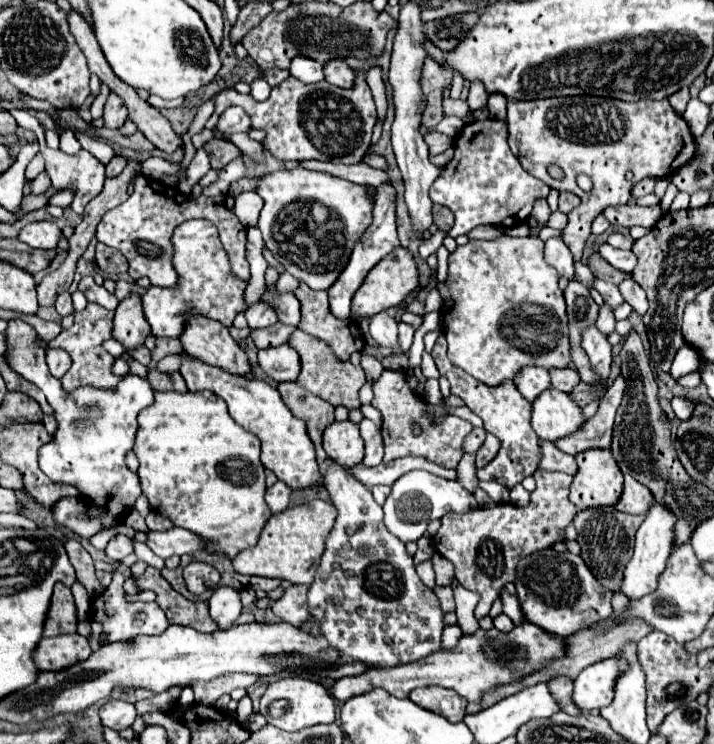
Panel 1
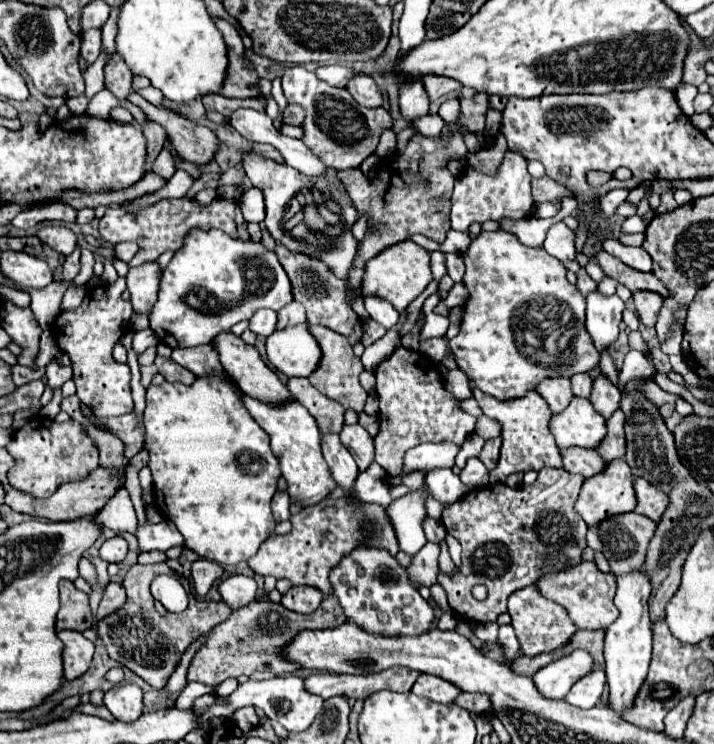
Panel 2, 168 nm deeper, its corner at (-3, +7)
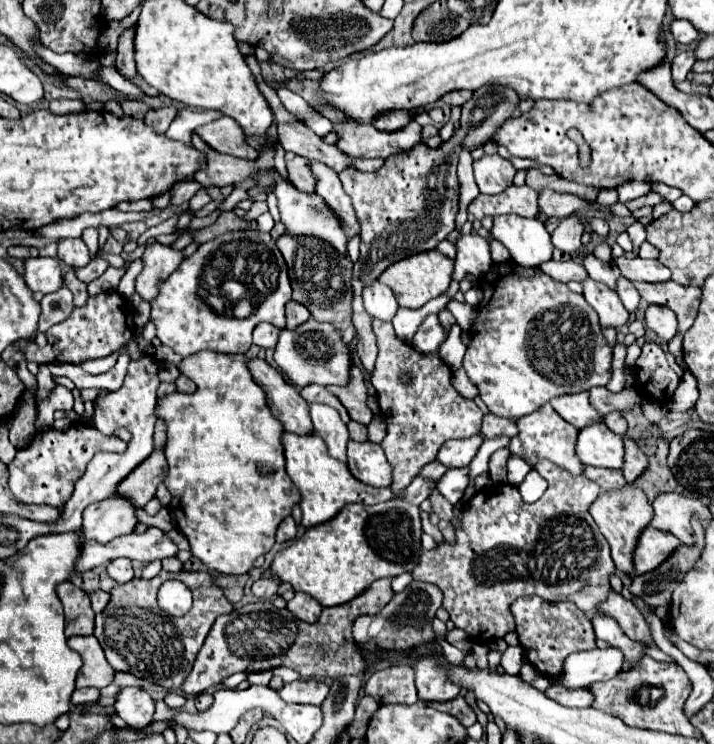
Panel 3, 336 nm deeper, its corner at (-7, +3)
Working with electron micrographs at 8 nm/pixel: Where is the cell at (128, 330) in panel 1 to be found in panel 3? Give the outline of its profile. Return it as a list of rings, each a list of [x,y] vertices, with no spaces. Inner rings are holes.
[[[153,243],[143,253],[143,271],[137,275],[137,293],[143,301],[155,301],[159,293],[159,285],[169,279],[169,275],[183,261],[181,251],[173,251],[169,245]]]

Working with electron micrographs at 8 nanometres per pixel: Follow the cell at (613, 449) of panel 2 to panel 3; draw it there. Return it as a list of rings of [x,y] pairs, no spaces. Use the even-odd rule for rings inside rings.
[[[623,435],[625,439],[625,459],[623,459],[623,475],[629,483],[633,483],[643,469],[647,467],[647,457],[643,455],[643,451],[637,447],[635,441],[631,441],[627,435]]]

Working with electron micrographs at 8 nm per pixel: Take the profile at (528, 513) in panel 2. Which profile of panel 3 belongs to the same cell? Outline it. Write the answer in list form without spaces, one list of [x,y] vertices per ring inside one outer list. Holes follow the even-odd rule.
[[[539,461],[537,473],[549,483],[539,501],[525,503],[519,489],[509,483],[475,493],[463,509],[457,543],[445,543],[439,549],[421,553],[419,563],[413,569],[413,579],[433,583],[443,591],[443,607],[451,615],[451,621],[475,641],[489,643],[509,631],[515,631],[509,607],[523,595],[539,595],[547,601],[571,601],[585,613],[591,613],[597,601],[605,599],[605,589],[609,589],[609,575],[615,571],[615,563],[609,555],[609,543],[587,511],[601,493],[599,485],[589,481],[585,475],[573,477],[549,461]]]

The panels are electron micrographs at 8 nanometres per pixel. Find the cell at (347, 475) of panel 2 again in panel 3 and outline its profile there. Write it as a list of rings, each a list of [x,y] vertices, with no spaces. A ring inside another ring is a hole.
[[[311,405],[311,419],[315,431],[327,445],[327,451],[337,461],[347,461],[347,441],[349,433],[339,413],[327,405]]]

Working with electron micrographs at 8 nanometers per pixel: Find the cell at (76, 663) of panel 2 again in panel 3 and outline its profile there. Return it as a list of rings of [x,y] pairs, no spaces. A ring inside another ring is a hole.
[[[89,635],[89,637],[69,637],[67,645],[77,651],[83,659],[83,667],[77,673],[77,689],[81,687],[105,687],[113,681],[113,667],[107,663],[103,649],[99,641]]]

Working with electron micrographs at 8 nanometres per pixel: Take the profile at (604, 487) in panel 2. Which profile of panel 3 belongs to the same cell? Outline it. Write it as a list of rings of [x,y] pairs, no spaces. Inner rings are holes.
[[[627,483],[621,489],[601,493],[591,503],[589,513],[595,519],[599,531],[609,541],[609,545],[611,545],[611,557],[613,557],[617,569],[633,573],[633,561],[631,561],[633,557],[631,555],[633,555],[633,549],[635,549],[635,541],[637,541],[641,529],[645,529],[645,525],[649,525],[649,521],[653,517],[653,509],[649,505],[649,499],[645,497],[645,493],[639,487],[635,487],[633,483]]]

